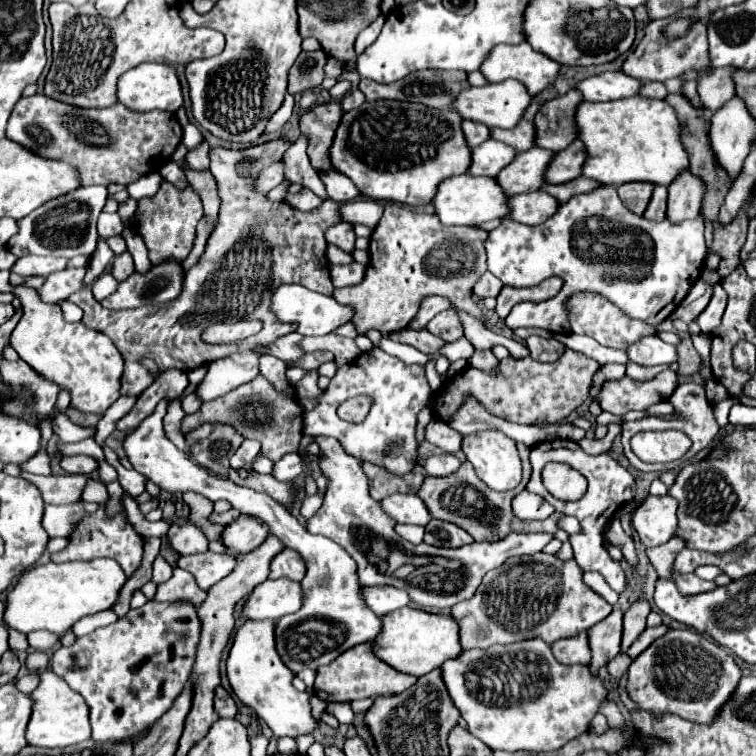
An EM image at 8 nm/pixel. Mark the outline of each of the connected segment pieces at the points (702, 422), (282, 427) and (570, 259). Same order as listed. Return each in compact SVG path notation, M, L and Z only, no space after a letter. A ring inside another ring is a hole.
M693 381L681 383L681 385L677 385L677 389L675 389L675 393L671 395L669 401L671 401L673 407L675 407L675 415L679 415L679 421L659 421L659 419L655 419L655 417L647 417L647 419L641 419L641 421L627 421L627 423L623 423L621 441L623 441L625 457L627 457L629 463L631 463L635 469L639 469L639 471L669 471L669 469L681 467L687 459L693 459L699 451L703 451L705 447L709 447L709 445L715 441L715 435L719 433L719 425L717 425L717 421L715 421L715 417L713 417L713 403L707 399L703 385L693 383ZM663 429L679 429L679 431L683 431L689 439L693 439L693 445L691 445L687 457L679 459L677 465L663 465L661 469L647 469L647 467L645 467L645 461L641 461L641 459L631 451L629 441L631 441L631 437L633 437L635 433L639 433L639 431L663 431Z
M257 375L257 379L253 379L251 383L245 383L237 389L229 391L223 397L203 403L199 411L195 411L183 419L183 433L187 433L193 427L199 427L201 423L207 423L207 421L229 423L243 437L257 439L263 445L263 455L271 461L279 461L287 453L297 453L301 447L301 437L303 437L301 407L297 405L295 399L281 397L263 375Z
M613 185L575 195L559 205L553 217L535 227L503 219L485 241L489 271L509 287L531 287L549 277L563 279L561 291L549 301L515 305L505 325L509 329L541 327L551 333L569 333L563 301L577 291L601 293L629 317L657 325L677 307L677 293L679 299L681 293L685 297L701 273L705 259L703 231L705 225L699 219L653 223L633 215L625 209ZM581 255L611 255L611 259Z

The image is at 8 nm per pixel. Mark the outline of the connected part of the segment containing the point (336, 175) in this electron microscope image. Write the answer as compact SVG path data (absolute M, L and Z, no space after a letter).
M323 171L319 173L323 185L325 185L325 191L329 195L329 199L337 201L337 203L345 203L345 201L351 201L359 195L357 187L353 185L353 181L349 181L345 175L341 175L339 171Z

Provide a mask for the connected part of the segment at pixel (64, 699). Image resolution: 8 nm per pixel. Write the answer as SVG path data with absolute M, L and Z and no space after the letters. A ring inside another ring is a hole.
M45 669L39 673L39 685L31 693L31 701L33 701L33 707L31 707L33 711L31 711L31 719L29 719L27 733L25 733L25 739L29 745L53 749L53 747L75 745L75 743L81 743L91 737L89 711L87 711L83 697L79 693L75 693L65 683L65 679L57 677L53 671Z

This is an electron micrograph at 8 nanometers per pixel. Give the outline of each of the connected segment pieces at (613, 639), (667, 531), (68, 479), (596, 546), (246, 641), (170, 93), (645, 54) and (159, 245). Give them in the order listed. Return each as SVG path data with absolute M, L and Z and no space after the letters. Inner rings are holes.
M613 609L605 617L605 621L593 625L587 631L589 649L591 649L589 669L593 673L597 673L601 667L605 667L609 663L609 659L613 659L613 655L619 653L619 645L621 645L621 617L623 617L623 611Z
M669 495L647 497L631 515L631 525L645 547L655 547L669 541L677 527L677 501Z
M20 473L23 479L33 483L47 505L67 505L75 503L81 497L83 485L87 483L87 475L52 475L41 476L32 473Z
M583 531L579 535L569 537L569 543L575 551L575 561L583 571L597 571L605 577L609 587L617 593L625 587L625 571L619 563L615 563L607 549L603 547L603 533Z
M247 621L235 629L233 645L227 657L227 679L239 701L255 709L255 713L267 721L267 725L271 725L275 737L299 737L317 727L309 707L311 695L297 691L291 685L293 673L283 665L275 651L273 627L275 621Z
M141 63L129 71L125 71L117 83L117 99L121 105L129 107L129 111L153 111L153 109L163 109L175 113L183 105L183 95L181 95L181 85L179 79L173 71L173 67L163 65L163 63Z
M673 19L665 21L651 21L645 27L645 35L635 47L635 51L625 59L621 71L633 79L639 81L665 81L671 77L679 77L685 73L695 73L705 67L709 67L707 57L707 27L703 23L693 23L693 27L687 29L687 33L681 39L659 39L659 31L665 29Z
M163 181L155 197L139 201L137 211L139 211L137 229L149 249L149 259L153 265L169 257L175 257L181 261L189 255L195 239L195 225L203 217L201 199L191 187L187 187L185 191L177 191L171 183Z

